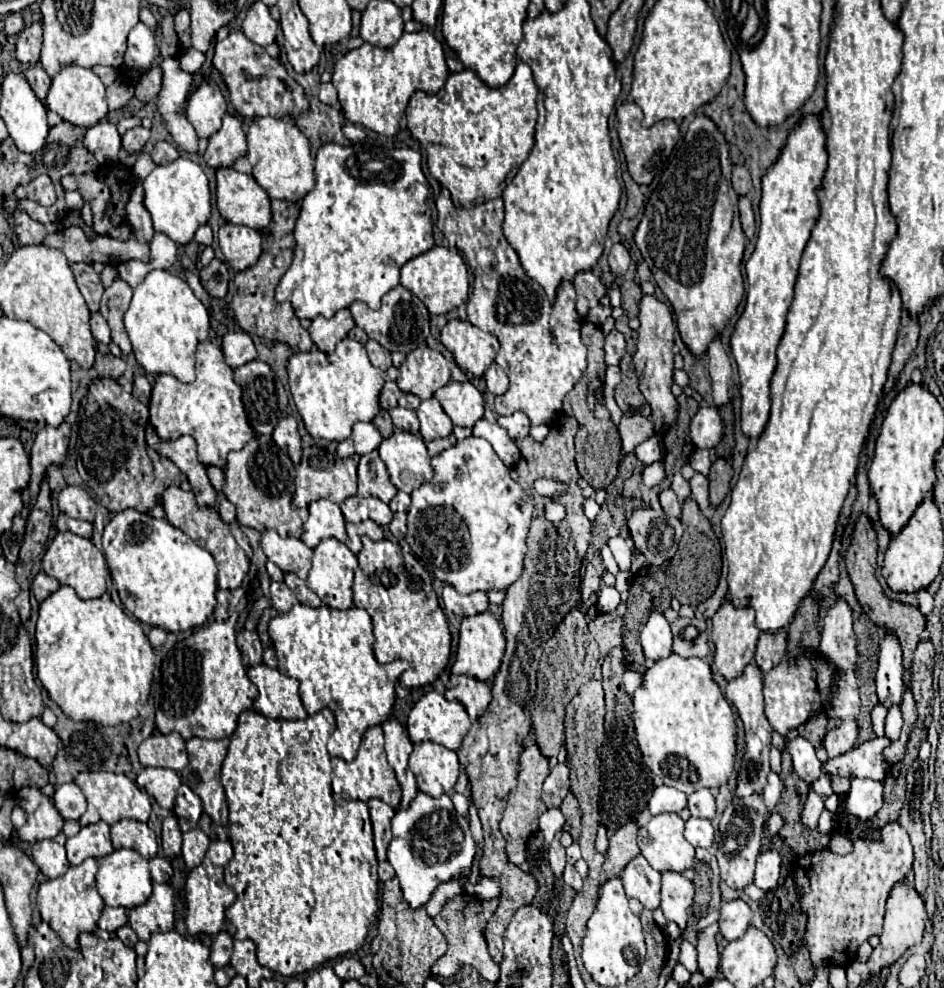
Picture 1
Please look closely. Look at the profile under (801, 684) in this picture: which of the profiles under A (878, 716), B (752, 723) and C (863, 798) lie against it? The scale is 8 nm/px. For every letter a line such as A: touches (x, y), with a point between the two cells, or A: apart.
A: apart
B: touches (764, 706)
C: apart

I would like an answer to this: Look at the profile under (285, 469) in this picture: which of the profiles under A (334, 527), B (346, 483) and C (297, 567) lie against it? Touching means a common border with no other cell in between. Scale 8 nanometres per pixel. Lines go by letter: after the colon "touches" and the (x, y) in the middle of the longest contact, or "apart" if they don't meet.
A: touches (302, 522)
B: touches (293, 491)
C: touches (281, 535)

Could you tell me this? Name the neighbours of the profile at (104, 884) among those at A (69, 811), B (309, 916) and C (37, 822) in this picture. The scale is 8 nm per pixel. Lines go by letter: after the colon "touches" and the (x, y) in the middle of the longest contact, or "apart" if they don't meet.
A: apart
B: apart
C: apart

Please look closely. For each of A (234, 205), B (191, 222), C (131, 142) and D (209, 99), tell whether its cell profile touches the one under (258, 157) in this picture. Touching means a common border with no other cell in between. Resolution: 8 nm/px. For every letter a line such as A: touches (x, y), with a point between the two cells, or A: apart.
A: touches (260, 185)
B: apart
C: apart
D: apart

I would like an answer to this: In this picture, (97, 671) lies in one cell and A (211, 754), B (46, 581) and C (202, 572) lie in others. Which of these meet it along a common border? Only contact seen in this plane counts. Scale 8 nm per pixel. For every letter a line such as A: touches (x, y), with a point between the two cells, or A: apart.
A: apart
B: touches (51, 594)
C: touches (124, 608)

